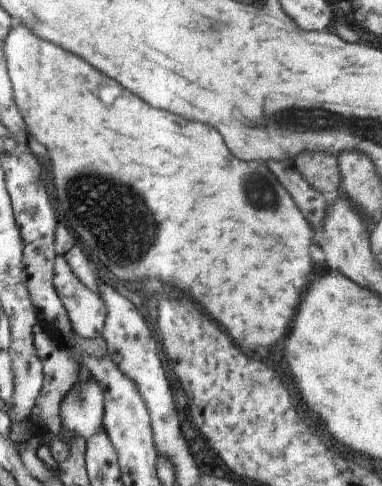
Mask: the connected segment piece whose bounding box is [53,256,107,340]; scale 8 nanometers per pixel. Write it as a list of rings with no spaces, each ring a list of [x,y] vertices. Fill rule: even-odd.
[[[56,256],[53,268],[53,285],[67,310],[73,332],[82,338],[102,336],[106,307],[100,295],[90,292],[72,274],[63,256]]]

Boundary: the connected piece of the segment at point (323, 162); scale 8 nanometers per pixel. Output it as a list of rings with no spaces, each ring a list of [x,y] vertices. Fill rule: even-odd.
[[[305,151],[294,159],[295,169],[318,192],[340,191],[341,176],[337,155]]]

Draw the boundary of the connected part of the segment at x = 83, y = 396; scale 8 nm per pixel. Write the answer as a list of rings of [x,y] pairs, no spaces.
[[[94,378],[76,382],[63,398],[59,410],[65,442],[69,444],[74,437],[86,440],[103,429],[104,401],[103,390]]]

